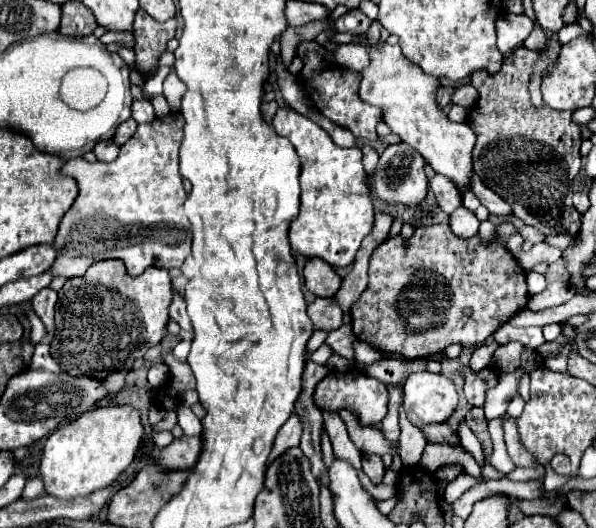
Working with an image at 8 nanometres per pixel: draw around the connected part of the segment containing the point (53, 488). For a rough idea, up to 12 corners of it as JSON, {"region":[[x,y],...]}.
{"region":[[90,409],[46,439],[46,493],[74,499],[134,461],[140,413]]}

